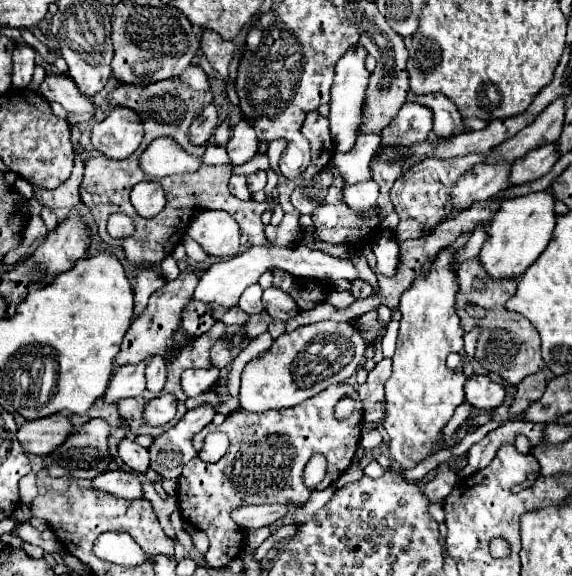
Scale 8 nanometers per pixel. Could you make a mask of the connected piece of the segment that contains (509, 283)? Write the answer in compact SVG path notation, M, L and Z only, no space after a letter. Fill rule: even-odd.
M466 260L464 264L460 264L458 268L458 280L460 280L460 292L458 292L458 302L456 302L456 310L458 316L462 318L462 328L464 330L472 330L472 328L480 328L480 336L476 342L476 360L504 360L504 368L500 374L504 374L504 378L510 384L520 384L522 378L526 378L528 374L540 372L546 368L542 356L540 356L540 338L536 328L532 328L530 320L526 320L524 316L516 314L516 312L508 312L506 310L506 300L516 292L516 280L484 280L484 290L474 288L474 280L482 280L486 276L484 268L480 266L478 260ZM466 304L474 304L474 306L482 306L486 310L484 318L474 318L470 316L464 306Z

